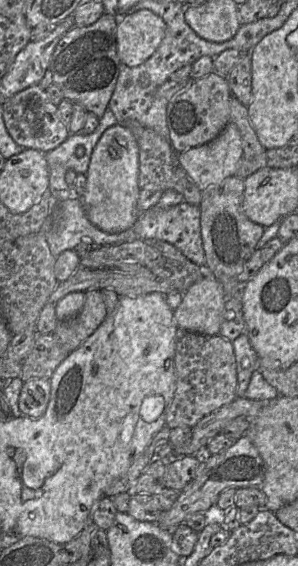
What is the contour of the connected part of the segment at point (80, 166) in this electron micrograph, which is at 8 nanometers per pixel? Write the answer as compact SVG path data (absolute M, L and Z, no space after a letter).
M107 108L95 131L91 134L70 134L69 137L55 149L45 153L49 169L54 165L61 165L67 170L87 174L91 156L103 133L116 125L117 119Z

